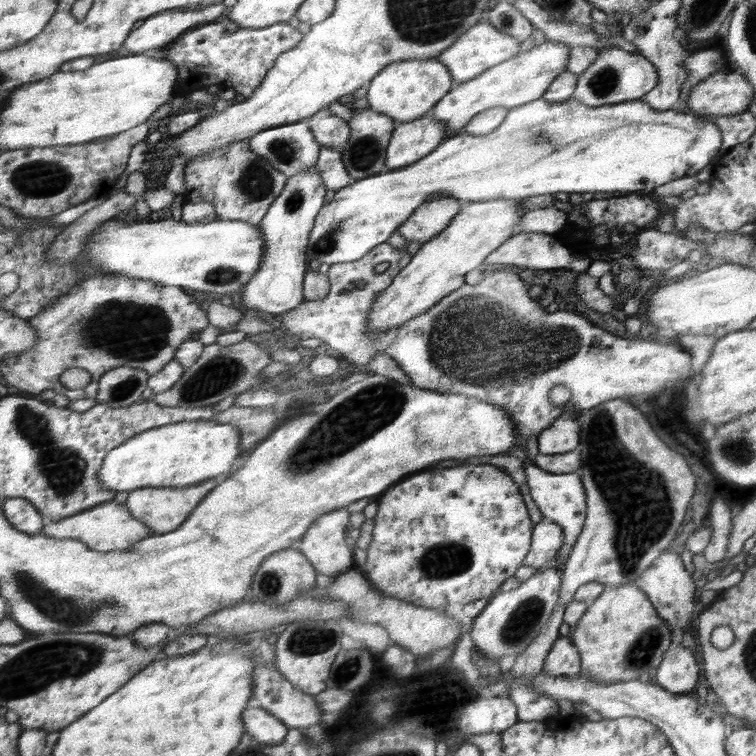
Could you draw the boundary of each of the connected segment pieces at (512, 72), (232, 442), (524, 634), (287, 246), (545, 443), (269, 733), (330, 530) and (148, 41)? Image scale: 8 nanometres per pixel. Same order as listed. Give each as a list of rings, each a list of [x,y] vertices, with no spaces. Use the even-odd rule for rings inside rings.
[[[546,41],[542,45],[521,53],[510,60],[493,66],[470,81],[459,83],[439,105],[432,109],[431,118],[447,123],[450,132],[459,133],[477,114],[485,110],[502,106],[508,110],[543,98],[552,81],[566,70],[572,47],[564,42]]]
[[[183,421],[150,429],[108,453],[101,472],[104,487],[125,498],[145,487],[188,487],[226,474],[238,458],[239,428],[227,423]]]
[[[556,568],[540,569],[516,589],[501,591],[489,599],[484,610],[474,618],[470,632],[474,648],[482,656],[502,663],[504,668],[513,664],[550,620],[559,600],[560,580],[563,580],[563,573]]]
[[[316,168],[290,176],[286,188],[276,197],[266,216],[259,222],[266,239],[266,256],[260,270],[242,290],[242,306],[248,310],[258,310],[275,318],[282,313],[291,312],[302,304],[302,280],[306,274],[306,244],[309,243],[314,218],[324,206],[326,185],[320,171]]]
[[[567,413],[553,425],[537,435],[540,455],[555,455],[570,452],[581,441],[580,424],[576,416]]]
[[[248,708],[244,712],[245,732],[258,742],[276,745],[284,742],[289,727],[263,708]]]
[[[346,507],[325,514],[310,526],[306,536],[296,544],[320,574],[334,577],[352,566],[352,550],[344,542],[348,516],[351,513]]]
[[[223,3],[207,6],[202,10],[170,10],[148,17],[141,26],[128,38],[126,46],[132,52],[144,52],[150,48],[160,48],[172,42],[178,34],[186,33],[196,24],[206,24],[216,20],[224,12]]]

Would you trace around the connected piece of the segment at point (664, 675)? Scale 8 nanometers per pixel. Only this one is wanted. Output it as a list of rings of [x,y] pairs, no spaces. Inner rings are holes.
[[[682,644],[677,648],[668,650],[659,668],[656,670],[656,682],[674,693],[690,692],[698,682],[698,662],[692,656],[690,650],[682,648]]]

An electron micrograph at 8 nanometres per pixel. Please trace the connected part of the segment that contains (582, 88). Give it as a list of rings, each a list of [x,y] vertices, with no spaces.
[[[612,46],[600,51],[597,59],[579,74],[574,97],[586,106],[604,106],[640,99],[658,83],[656,67],[646,57]]]

